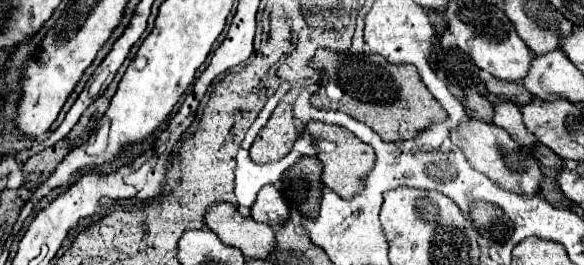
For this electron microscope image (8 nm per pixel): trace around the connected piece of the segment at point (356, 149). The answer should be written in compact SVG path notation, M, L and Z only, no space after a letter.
M308 123L306 131L314 137L314 147L318 147L318 159L324 163L324 173L322 173L324 185L344 199L352 199L356 193L360 193L364 177L368 177L372 165L376 163L376 155L372 153L372 147L336 125Z

